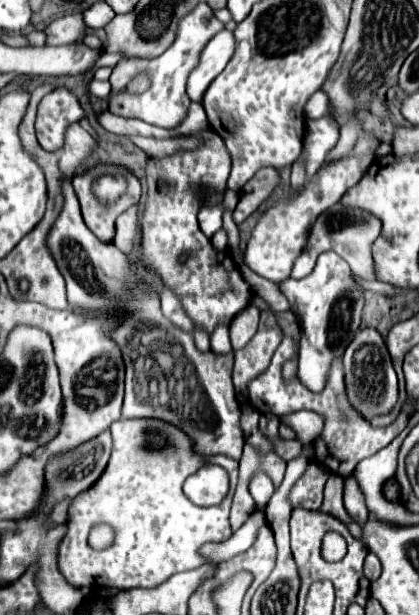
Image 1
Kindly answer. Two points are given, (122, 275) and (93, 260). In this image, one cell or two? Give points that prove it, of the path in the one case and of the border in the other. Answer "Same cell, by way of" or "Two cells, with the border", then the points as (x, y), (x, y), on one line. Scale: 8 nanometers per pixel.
Same cell, by way of (108, 270)

